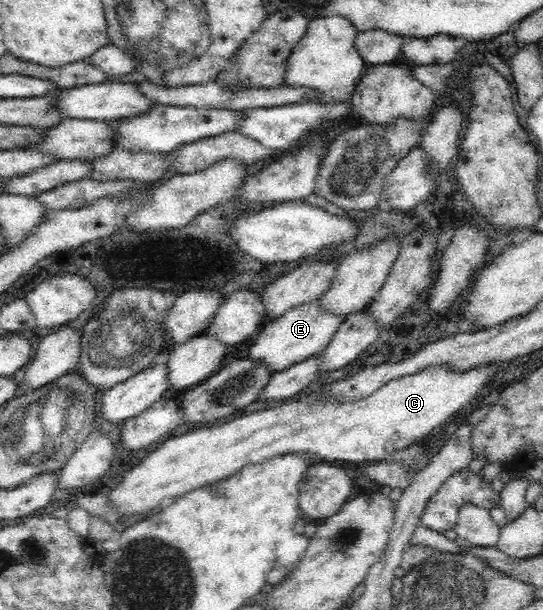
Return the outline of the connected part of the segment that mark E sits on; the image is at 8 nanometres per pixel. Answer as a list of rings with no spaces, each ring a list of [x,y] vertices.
[[[319,300],[295,306],[283,316],[264,323],[259,330],[259,335],[250,346],[246,358],[265,363],[275,373],[285,370],[291,365],[323,352],[344,320],[345,316],[337,316],[332,312],[322,310]]]

